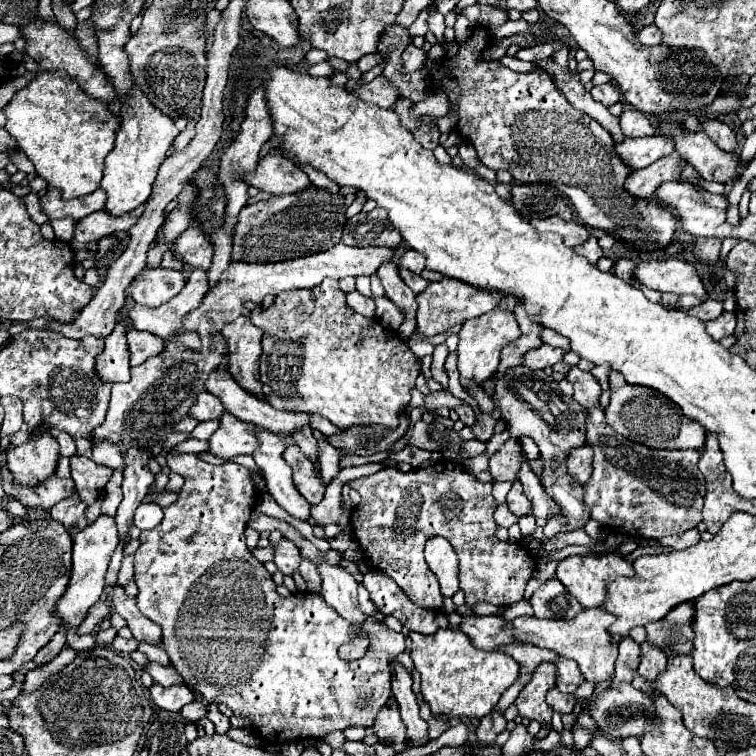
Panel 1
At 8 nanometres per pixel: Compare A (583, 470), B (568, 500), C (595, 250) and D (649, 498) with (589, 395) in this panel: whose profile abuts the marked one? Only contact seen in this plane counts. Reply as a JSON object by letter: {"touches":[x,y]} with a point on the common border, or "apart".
{"A":"apart","B":{"touches":[577,401]},"C":"apart","D":{"touches":[590,406]}}

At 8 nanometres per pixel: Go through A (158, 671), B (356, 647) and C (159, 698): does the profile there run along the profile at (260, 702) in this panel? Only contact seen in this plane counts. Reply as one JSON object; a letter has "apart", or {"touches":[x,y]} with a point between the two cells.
{"A":{"touches":[177,672]},"B":{"touches":[352,640]},"C":{"touches":[190,688]}}

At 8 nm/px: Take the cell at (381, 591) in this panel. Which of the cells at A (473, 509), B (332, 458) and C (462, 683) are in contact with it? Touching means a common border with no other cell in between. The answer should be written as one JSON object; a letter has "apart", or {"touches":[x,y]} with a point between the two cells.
{"A":{"touches":[403,590]},"B":"apart","C":{"touches":[429,634]}}

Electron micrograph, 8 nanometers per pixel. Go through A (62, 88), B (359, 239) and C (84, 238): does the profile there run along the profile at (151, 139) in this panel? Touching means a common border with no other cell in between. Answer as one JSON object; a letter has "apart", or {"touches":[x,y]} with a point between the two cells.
{"A":{"touches":[109,152]},"B":"apart","C":{"touches":[125,213]}}

